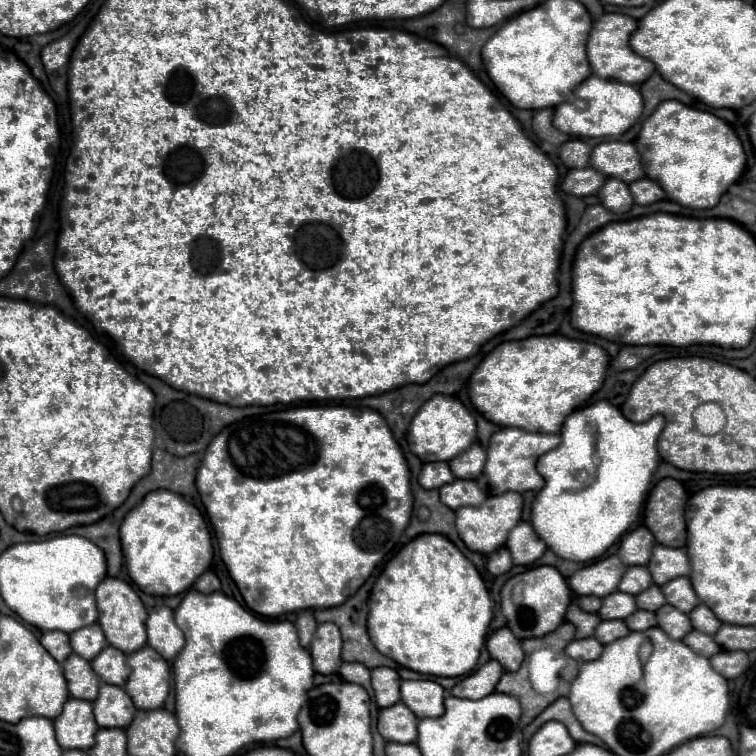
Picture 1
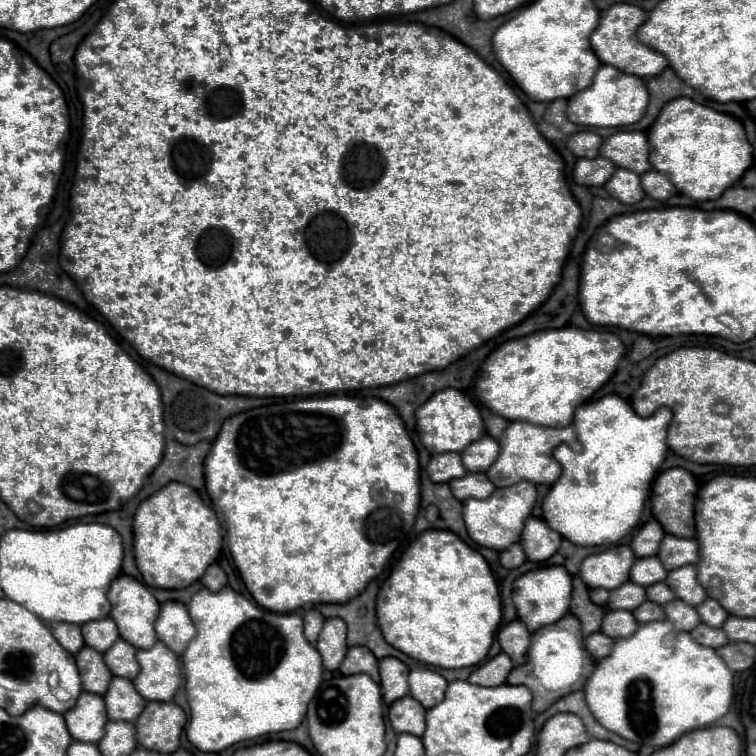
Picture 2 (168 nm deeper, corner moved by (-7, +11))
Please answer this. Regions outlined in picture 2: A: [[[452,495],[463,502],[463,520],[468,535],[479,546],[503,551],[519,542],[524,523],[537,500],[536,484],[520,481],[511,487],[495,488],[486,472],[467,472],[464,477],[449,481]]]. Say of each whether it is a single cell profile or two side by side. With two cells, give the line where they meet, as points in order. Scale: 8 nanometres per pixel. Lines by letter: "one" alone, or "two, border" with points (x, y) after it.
A: two, border (495, 488), (487, 497), (470, 497), (462, 501)

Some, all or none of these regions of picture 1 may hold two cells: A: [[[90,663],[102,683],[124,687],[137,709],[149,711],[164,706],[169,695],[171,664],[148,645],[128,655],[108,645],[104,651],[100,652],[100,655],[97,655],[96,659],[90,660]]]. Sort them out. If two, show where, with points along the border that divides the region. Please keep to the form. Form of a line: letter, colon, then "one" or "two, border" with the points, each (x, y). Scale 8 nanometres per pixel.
A: two, border (127, 655), (126, 664), (129, 674), (124, 686)

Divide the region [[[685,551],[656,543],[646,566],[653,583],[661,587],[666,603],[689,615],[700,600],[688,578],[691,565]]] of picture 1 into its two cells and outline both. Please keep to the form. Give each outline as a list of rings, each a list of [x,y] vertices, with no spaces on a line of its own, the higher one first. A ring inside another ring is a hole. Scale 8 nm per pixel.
[[[659,543],[654,545],[646,566],[656,586],[663,586],[681,576],[689,577],[691,565],[685,551],[684,548],[669,548]]]
[[[686,576],[674,578],[674,580],[660,587],[666,603],[671,604],[671,606],[677,608],[677,610],[680,610],[684,614],[689,615],[689,612],[692,612],[700,603],[690,583],[690,579]]]

